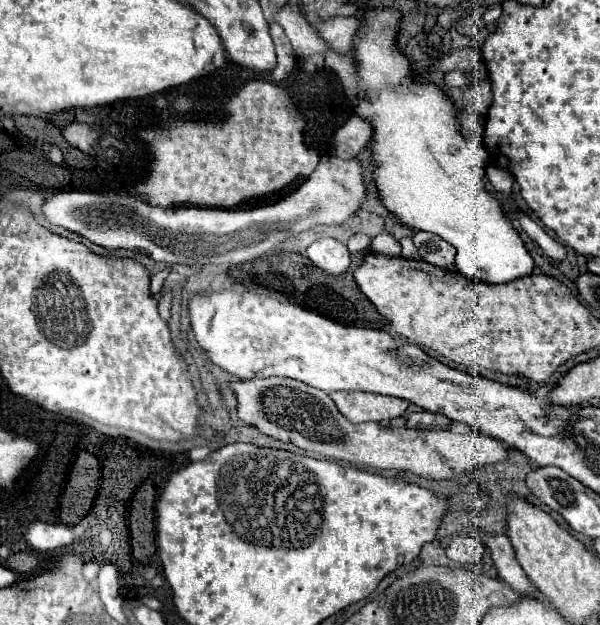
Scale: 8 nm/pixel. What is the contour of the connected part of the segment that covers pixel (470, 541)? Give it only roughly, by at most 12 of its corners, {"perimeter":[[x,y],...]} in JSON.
{"perimeter":[[454,535],[446,557],[462,565],[484,555],[480,539]]}

